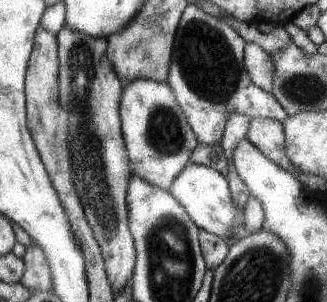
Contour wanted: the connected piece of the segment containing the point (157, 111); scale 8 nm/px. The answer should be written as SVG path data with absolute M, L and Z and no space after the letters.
M151 79L131 81L124 85L120 104L121 124L133 173L152 185L169 190L177 176L190 164L197 136L178 105L172 86L166 81Z

